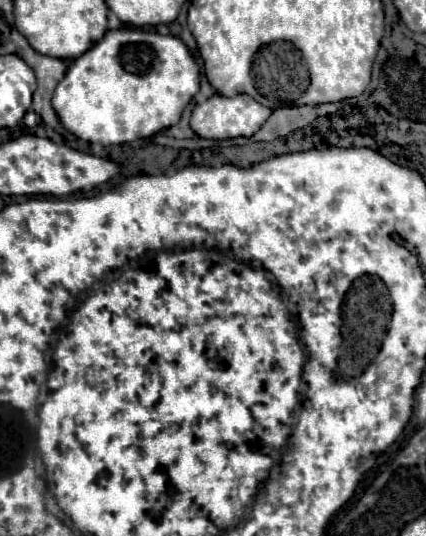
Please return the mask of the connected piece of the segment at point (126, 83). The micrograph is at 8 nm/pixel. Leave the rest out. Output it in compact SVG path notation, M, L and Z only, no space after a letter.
M121 27L107 31L107 35L83 53L67 69L53 95L53 109L65 129L89 143L123 145L137 139L147 139L171 125L177 125L185 105L199 91L199 65L191 57L187 45L173 35L159 35L155 31Z

